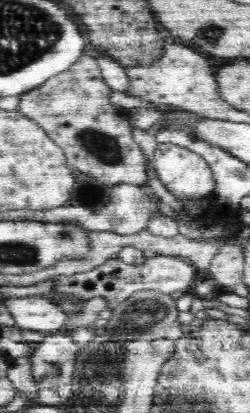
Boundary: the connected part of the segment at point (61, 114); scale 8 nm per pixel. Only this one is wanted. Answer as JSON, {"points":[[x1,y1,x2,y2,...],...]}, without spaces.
{"points":[[90,53,80,56,69,70,51,77,34,89,20,94,17,112,30,117,65,152,66,162,97,178,105,186,145,185,147,158,135,143,126,110,114,107,109,99,113,90,105,84,98,62]]}

